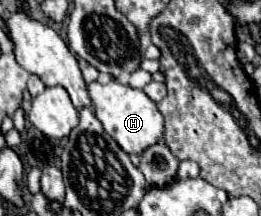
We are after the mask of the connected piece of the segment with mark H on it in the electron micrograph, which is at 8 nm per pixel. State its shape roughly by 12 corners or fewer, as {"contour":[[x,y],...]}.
{"contour":[[92,81],[96,119],[126,151],[164,135],[156,103],[140,89]]}

